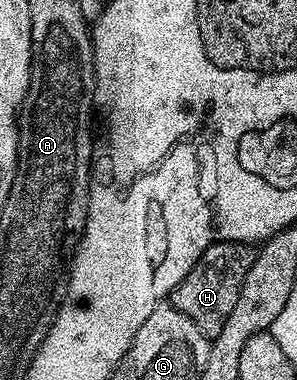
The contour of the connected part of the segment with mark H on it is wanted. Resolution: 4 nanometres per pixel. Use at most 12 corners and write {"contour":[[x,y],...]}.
{"contour":[[212,242],[171,305],[205,335],[235,308],[254,247]]}

